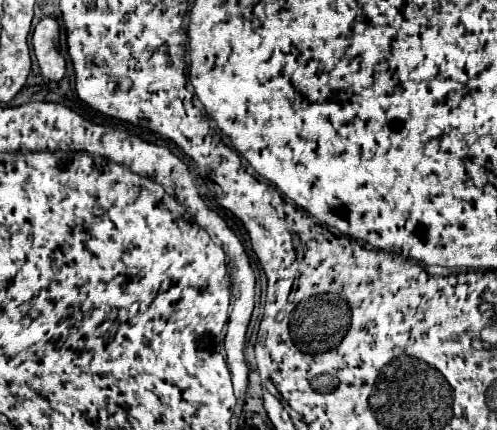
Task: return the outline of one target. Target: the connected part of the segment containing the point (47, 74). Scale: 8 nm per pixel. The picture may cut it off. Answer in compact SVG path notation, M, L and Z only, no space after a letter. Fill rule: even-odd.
M45 17L33 31L33 49L41 67L41 75L49 81L61 81L65 75L65 59L61 53L61 29L57 19Z

